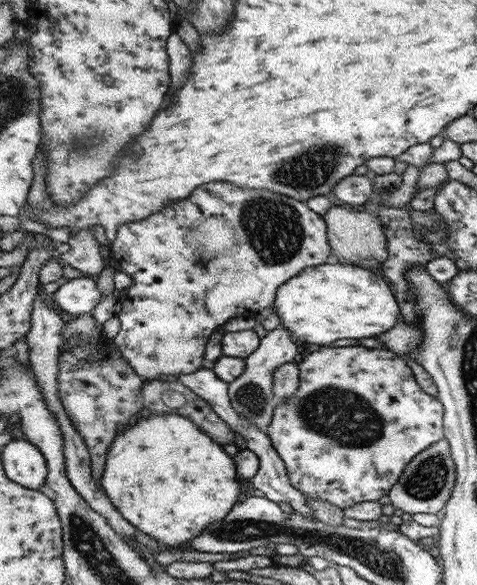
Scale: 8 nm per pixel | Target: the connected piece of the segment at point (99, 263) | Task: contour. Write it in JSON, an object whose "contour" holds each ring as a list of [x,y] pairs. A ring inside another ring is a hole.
{"contour":[[[91,229],[74,231],[68,243],[71,250],[63,254],[55,252],[51,261],[57,261],[61,266],[68,264],[86,276],[96,278],[106,265],[93,231]]]}

